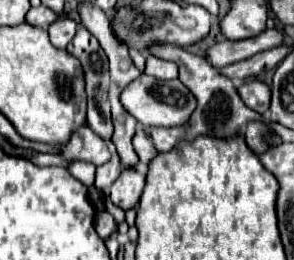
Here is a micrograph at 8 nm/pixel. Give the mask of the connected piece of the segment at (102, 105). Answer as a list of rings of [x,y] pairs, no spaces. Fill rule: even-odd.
[[[82,23],[78,25],[78,31],[72,43],[68,45],[68,51],[80,59],[84,69],[86,101],[88,101],[86,123],[102,139],[112,139],[114,127],[112,127],[112,115],[110,115],[110,103],[108,103],[110,73],[108,73],[106,53]]]

